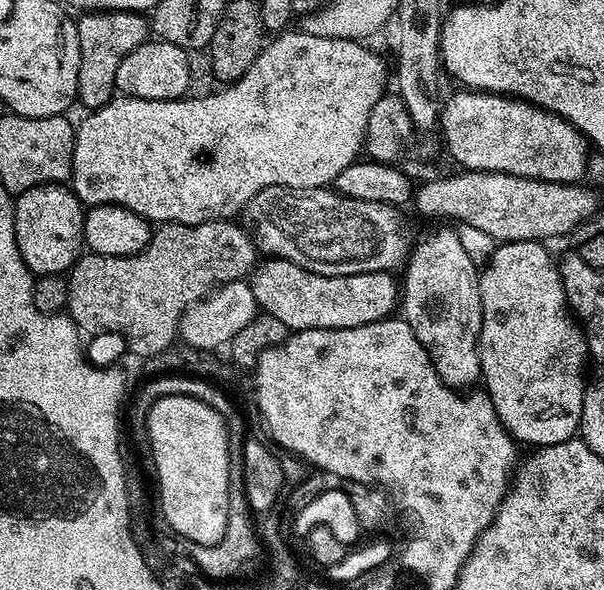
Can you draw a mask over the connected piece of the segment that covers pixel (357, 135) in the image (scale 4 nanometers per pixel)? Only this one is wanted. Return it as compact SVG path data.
M283 31L279 32L273 39L275 41L267 40L262 46L260 55L256 59L256 63L252 63L252 67L248 67L248 71L238 81L227 84L219 93L210 93L207 97L194 97L195 95L187 96L185 99L176 101L149 101L148 99L136 99L135 97L123 97L121 95L115 96L109 101L107 105L101 105L98 109L87 112L86 118L81 122L77 122L74 130L74 154L72 155L72 167L70 168L70 180L68 182L69 188L73 189L78 196L78 200L82 202L83 206L93 207L95 205L119 205L128 211L136 211L136 215L146 218L151 223L169 223L172 225L199 225L205 221L224 221L227 219L234 219L241 214L245 209L246 204L249 203L256 194L264 191L268 187L282 186L283 189L293 189L295 191L305 191L308 189L325 189L333 186L336 175L340 175L340 171L344 171L344 167L348 167L353 161L359 160L360 154L363 152L366 143L366 128L368 127L368 115L372 115L372 107L376 107L376 103L387 92L386 89L386 61L378 53L373 53L369 49L368 44L361 40L349 41L348 39L336 39L335 37L321 37L320 35L312 35L311 33L304 33L301 31Z

